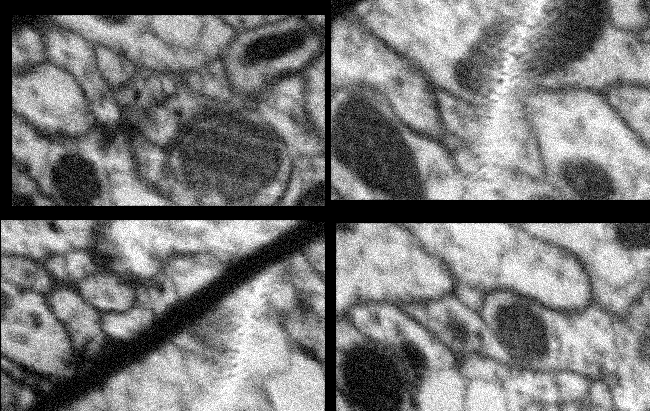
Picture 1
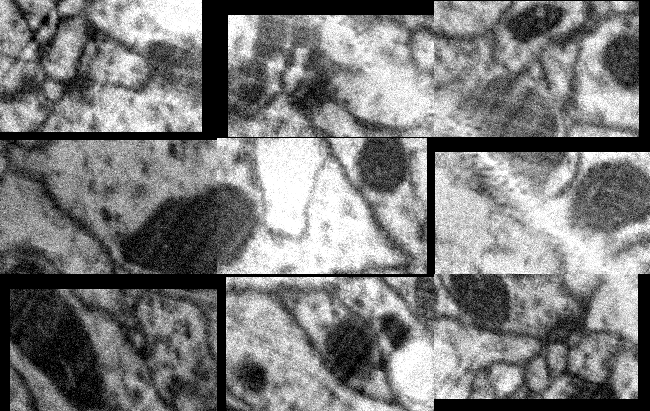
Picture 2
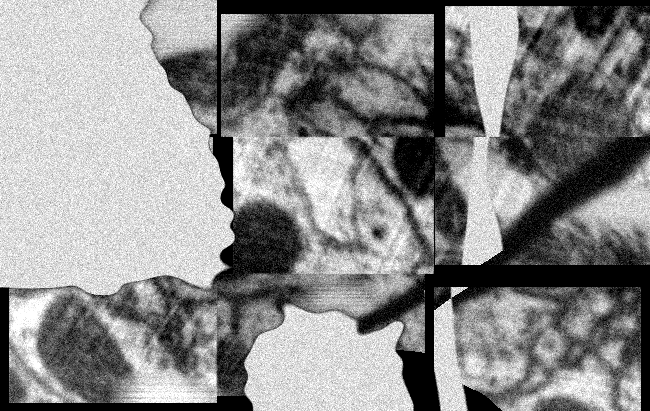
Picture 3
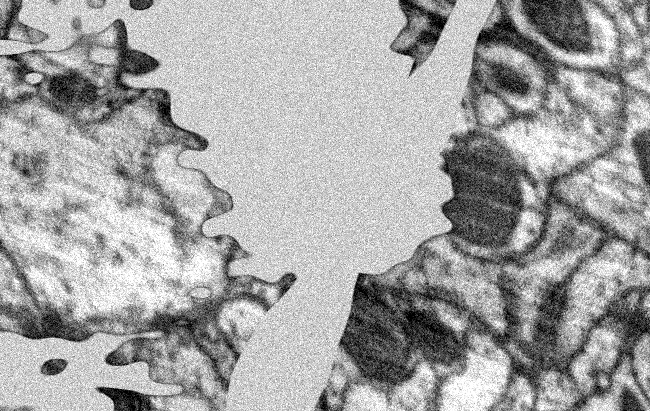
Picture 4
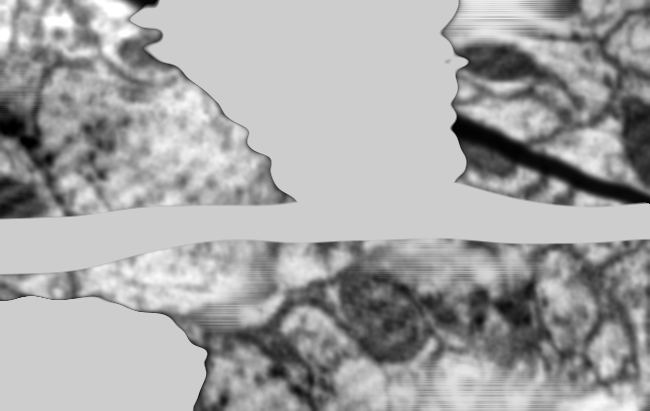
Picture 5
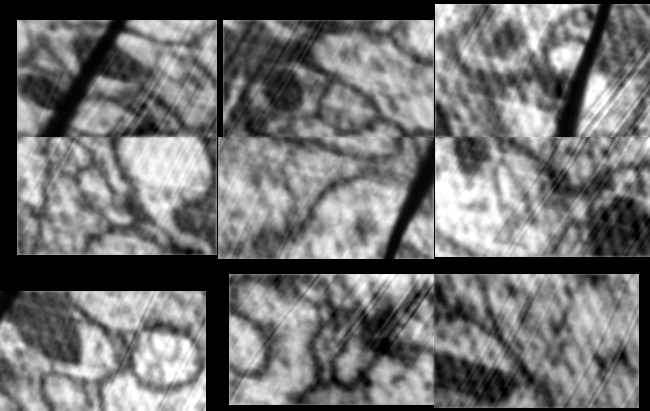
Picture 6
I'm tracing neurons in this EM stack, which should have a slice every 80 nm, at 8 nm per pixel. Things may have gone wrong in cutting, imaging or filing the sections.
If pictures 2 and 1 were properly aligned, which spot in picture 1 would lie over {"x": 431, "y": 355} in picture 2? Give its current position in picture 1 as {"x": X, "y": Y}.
{"x": 455, "y": 386}

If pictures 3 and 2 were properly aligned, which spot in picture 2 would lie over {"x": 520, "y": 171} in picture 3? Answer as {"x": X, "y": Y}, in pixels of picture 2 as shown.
{"x": 479, "y": 193}

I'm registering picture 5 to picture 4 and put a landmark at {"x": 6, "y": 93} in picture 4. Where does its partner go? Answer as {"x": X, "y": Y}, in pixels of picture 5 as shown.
{"x": 69, "y": 60}

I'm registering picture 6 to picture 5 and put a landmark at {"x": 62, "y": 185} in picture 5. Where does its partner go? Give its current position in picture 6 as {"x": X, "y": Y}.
{"x": 520, "y": 367}

